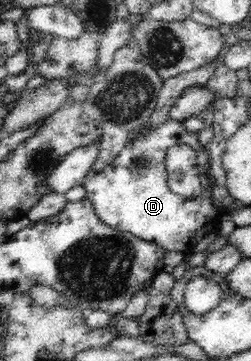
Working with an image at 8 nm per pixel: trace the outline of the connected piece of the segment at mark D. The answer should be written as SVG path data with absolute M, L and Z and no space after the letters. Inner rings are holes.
M169 118L159 123L153 130L144 135L127 141L121 152L102 171L89 171L82 178L81 186L87 191L86 198L93 204L99 219L109 227L120 232L130 233L142 240L149 240L168 251L191 253L193 248L219 223L220 213L215 209L212 198L211 181L209 181L210 156L208 149L203 147L197 139L198 132L187 132L183 122ZM189 145L197 152L197 165L201 178L201 192L199 200L190 200L171 191L168 185L168 172L165 166L167 151L171 146Z

